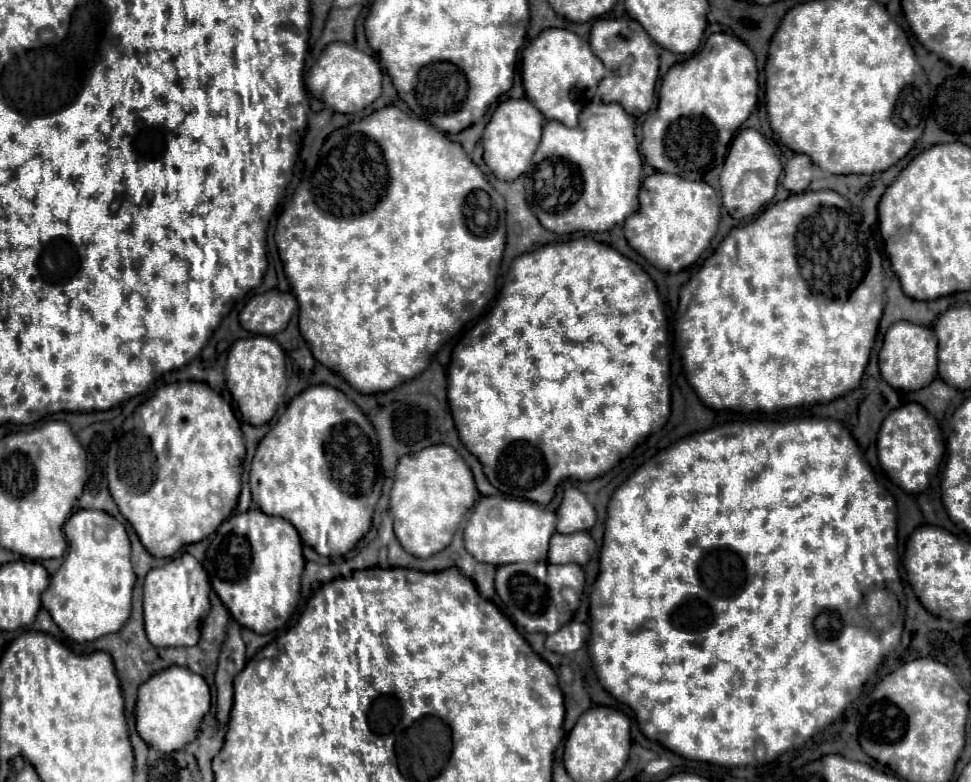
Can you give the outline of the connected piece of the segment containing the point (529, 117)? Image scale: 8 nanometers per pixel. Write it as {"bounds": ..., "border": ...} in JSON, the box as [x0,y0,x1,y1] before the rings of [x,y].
{"bounds":[483,99,545,181],"border":[[[507,99],[497,107],[483,133],[483,147],[485,147],[483,161],[497,179],[515,181],[519,175],[527,171],[527,167],[531,165],[531,157],[541,141],[543,123],[545,123],[543,115],[527,99]]]}

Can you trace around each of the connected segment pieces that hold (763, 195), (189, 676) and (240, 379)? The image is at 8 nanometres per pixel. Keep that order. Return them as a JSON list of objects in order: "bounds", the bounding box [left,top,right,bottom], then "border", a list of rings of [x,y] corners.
[{"bounds":[719,129,783,219],"border":[[[741,129],[727,153],[719,185],[721,185],[721,201],[727,213],[733,219],[743,219],[757,215],[765,209],[765,205],[775,197],[775,189],[783,170],[781,161],[777,159],[773,147],[765,141],[765,137],[755,129]]]},{"bounds":[135,665,211,753],"border":[[[177,665],[167,667],[155,673],[149,681],[145,681],[139,687],[139,697],[135,707],[137,733],[153,749],[165,753],[177,751],[197,737],[199,725],[209,707],[211,707],[209,685],[201,675],[189,671],[187,667],[177,667]]]},{"bounds":[223,337,285,426],"border":[[[247,337],[239,339],[227,357],[225,367],[226,388],[223,398],[231,404],[235,415],[241,423],[255,426],[265,425],[277,411],[278,403],[284,399],[285,353],[281,345],[271,337]]]}]

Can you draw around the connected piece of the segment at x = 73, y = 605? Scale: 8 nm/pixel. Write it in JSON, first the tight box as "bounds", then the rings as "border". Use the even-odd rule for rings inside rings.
{"bounds":[41,511,135,643],"border":[[[77,511],[65,523],[69,543],[59,571],[41,596],[41,606],[49,611],[65,637],[87,643],[123,629],[131,615],[131,593],[135,573],[131,567],[131,543],[125,527],[105,511]]]}

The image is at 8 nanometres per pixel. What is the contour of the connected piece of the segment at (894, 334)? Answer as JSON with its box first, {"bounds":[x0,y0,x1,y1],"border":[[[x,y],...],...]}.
{"bounds":[879,321,937,391],"border":[[[909,321],[893,323],[883,339],[879,351],[879,369],[881,377],[893,387],[903,391],[917,391],[927,387],[937,375],[937,341],[929,327],[915,325]]]}

